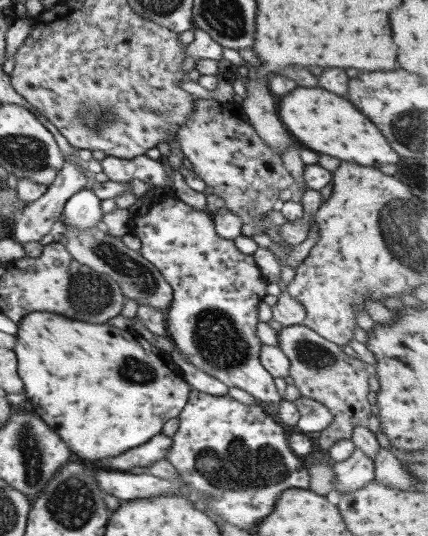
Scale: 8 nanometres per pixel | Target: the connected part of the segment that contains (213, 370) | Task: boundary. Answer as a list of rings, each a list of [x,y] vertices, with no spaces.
[[[171,193],[158,194],[148,204],[146,213],[132,214],[127,227],[140,241],[139,254],[158,269],[171,287],[171,304],[164,311],[166,331],[184,360],[228,388],[245,391],[257,403],[279,403],[281,397],[273,378],[259,363],[261,343],[254,334],[258,323],[256,307],[267,296],[267,281],[260,275],[252,256],[236,250],[232,240],[218,237],[213,218],[206,210],[196,210]]]

